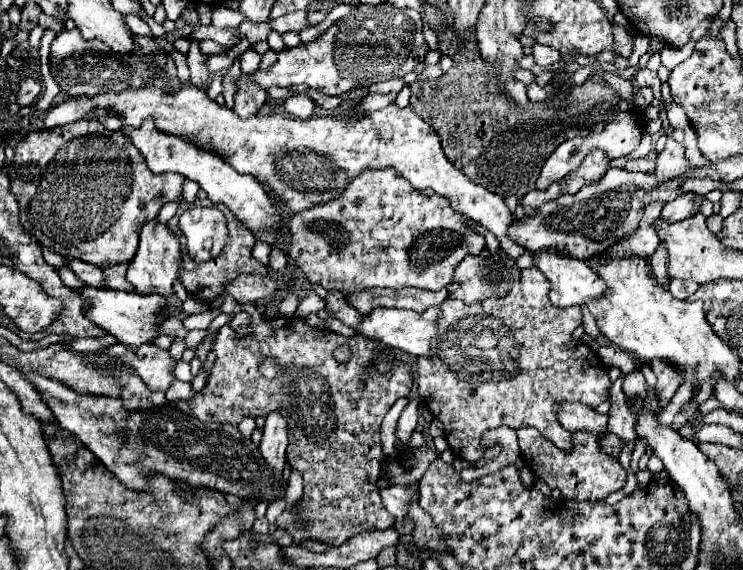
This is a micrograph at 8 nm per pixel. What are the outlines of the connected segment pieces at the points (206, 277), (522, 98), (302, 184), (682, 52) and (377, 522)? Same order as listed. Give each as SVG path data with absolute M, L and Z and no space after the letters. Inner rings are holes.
M183 202L183 204L179 206L179 210L177 210L177 214L169 220L169 228L179 236L179 242L181 242L183 265L179 279L189 294L193 294L193 296L199 298L199 300L211 302L213 298L217 298L217 296L221 294L221 290L225 288L225 284L229 284L231 278L237 278L237 276L243 274L243 272L245 272L245 274L267 274L267 268L251 256L251 250L253 250L253 246L255 246L255 236L251 236L251 232L247 232L247 228L243 228L243 226L239 224L239 220L235 220L235 216L231 216L231 212L229 212L223 204L217 204L217 208L225 214L227 226L229 226L229 238L227 238L227 244L225 244L225 256L217 256L215 260L205 262L205 264L195 264L193 260L189 260L189 258L187 258L187 248L185 248L185 236L181 234L179 226L177 226L179 216L181 216L189 206L191 206L191 204Z
M508 80L506 90L509 96L512 97L519 106L526 105L529 102L526 86L522 82L518 80Z
M157 86L127 88L123 92L101 92L97 96L69 98L43 116L45 128L57 128L77 120L97 120L95 110L105 110L109 116L125 118L129 126L139 128L145 118L153 118L155 126L163 132L177 134L181 138L195 138L203 146L211 146L223 156L227 164L243 174L259 178L267 184L277 200L281 200L291 212L303 212L315 204L325 204L343 192L345 182L371 168L395 168L407 178L413 188L433 188L437 194L451 198L451 206L459 208L467 218L483 224L501 240L501 250L509 258L517 258L525 248L507 240L507 224L515 220L515 214L507 210L501 196L473 184L463 172L447 162L441 138L433 132L431 124L421 120L411 106L405 110L389 104L383 110L357 118L351 110L339 116L313 116L309 120L297 120L279 114L239 118L233 110L209 100L205 90L195 86L183 86L177 92L163 92Z
M694 39L689 42L681 49L676 49L670 46L665 46L661 51L661 64L671 71L677 64L684 62L689 56L691 56L696 41Z
M253 306L253 308L237 308L235 312L229 312L229 314L237 314L237 312L241 312L241 310L243 310L243 312L249 312L249 316L253 318L253 322L251 322L253 334L247 336L247 338L239 338L231 326L223 326L223 328L219 330L219 334L217 334L215 344L213 344L213 352L217 354L217 362L214 363L213 370L211 370L211 374L209 374L205 386L203 386L199 392L195 392L193 400L179 400L179 402L173 404L173 408L177 408L177 410L181 410L183 414L189 414L189 416L193 416L193 418L197 418L197 420L201 420L201 422L217 422L217 424L233 424L233 426L237 426L245 416L251 416L251 418L259 418L259 416L261 416L261 418L267 418L269 412L283 412L283 410L289 412L291 418L285 418L285 420L287 420L287 426L289 426L287 462L289 462L289 466L291 466L293 470L297 470L297 472L303 476L303 496L301 496L301 500L299 500L299 504L297 504L297 506L299 506L299 514L297 514L297 512L293 512L293 514L291 514L291 512L283 512L283 514L275 520L275 526L287 530L289 536L293 538L293 542L299 544L299 542L305 542L305 540L317 540L317 542L323 542L323 544L329 544L329 546L341 546L345 540L349 540L351 536L355 536L355 534L359 534L359 532L371 532L371 530L387 530L387 528L391 528L395 522L391 522L391 514L383 508L381 496L379 496L379 490L377 490L377 480L379 480L379 474L381 474L381 468L383 468L383 452L381 452L379 428L381 428L383 416L385 416L387 410L395 404L395 400L397 400L397 398L403 398L403 396L409 396L411 386L413 386L413 372L411 372L411 366L395 358L393 364L391 364L391 368L389 368L387 372L381 372L381 370L377 370L375 360L373 360L373 354L375 354L381 346L377 346L377 344L371 342L371 340L363 340L363 336L345 338L345 336L335 334L335 332L331 332L331 330L311 328L311 326L307 326L305 320L295 318L295 316L293 316L293 318L285 318L285 316L279 316L279 318L265 318L263 314L259 314L259 312L255 310L255 306ZM341 344L349 344L349 346L351 346L353 358L351 358L349 364L339 364L339 362L333 358L333 350L335 350L337 346L341 346ZM263 358L277 358L277 364L279 364L281 368L287 368L289 364L293 364L295 368L307 368L307 370L313 370L315 374L277 374L275 378L269 380L269 378L265 378L265 376L259 374L259 364L261 364Z

